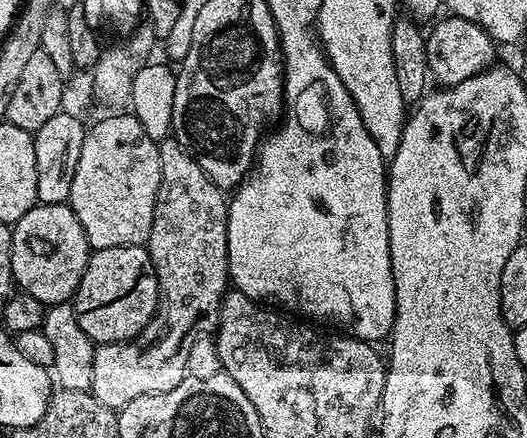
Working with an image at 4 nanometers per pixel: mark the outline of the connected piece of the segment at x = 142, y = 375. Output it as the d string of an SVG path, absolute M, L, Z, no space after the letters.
M165 137L165 142L159 143L160 147L160 187L158 188L158 196L154 204L154 220L152 221L152 231L146 243L146 249L149 256L152 257L152 263L156 269L156 279L160 285L160 304L156 307L156 314L148 322L141 333L139 340L130 342L106 342L97 345L94 349L94 370L90 372L90 391L98 400L98 404L106 404L106 408L119 412L126 404L130 404L130 400L138 400L138 396L154 396L162 392L170 392L170 388L178 388L178 384L182 384L186 377L184 369L188 366L188 357L191 356L192 350L188 345L195 338L200 338L203 334L211 335L215 331L220 321L220 306L224 302L224 296L230 289L230 279L228 276L228 241L226 240L226 232L228 231L228 204L229 199L226 197L225 191L215 186L212 177L202 169L198 164L198 160L194 160L191 156L180 147L175 138Z

